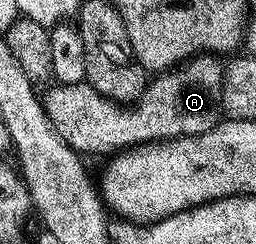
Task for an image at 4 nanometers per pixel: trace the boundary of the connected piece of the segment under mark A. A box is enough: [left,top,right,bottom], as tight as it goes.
[45,53,224,157]

